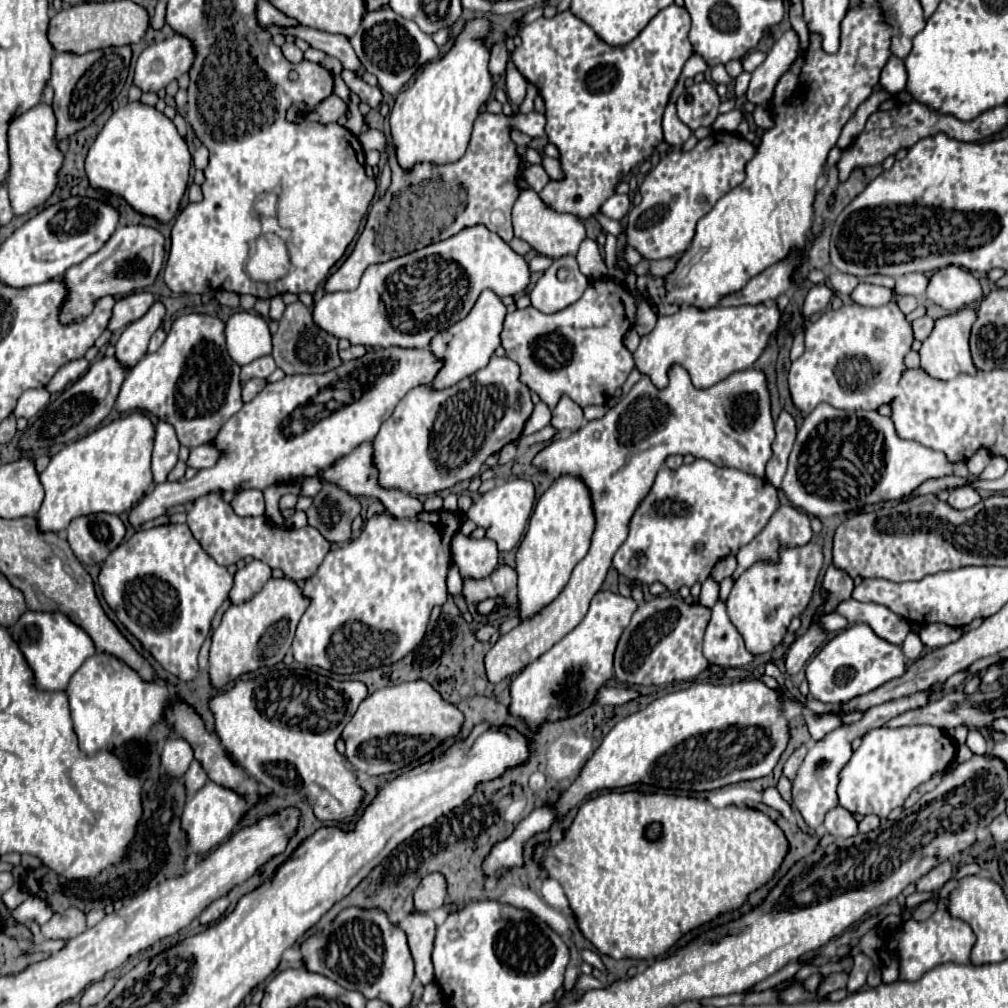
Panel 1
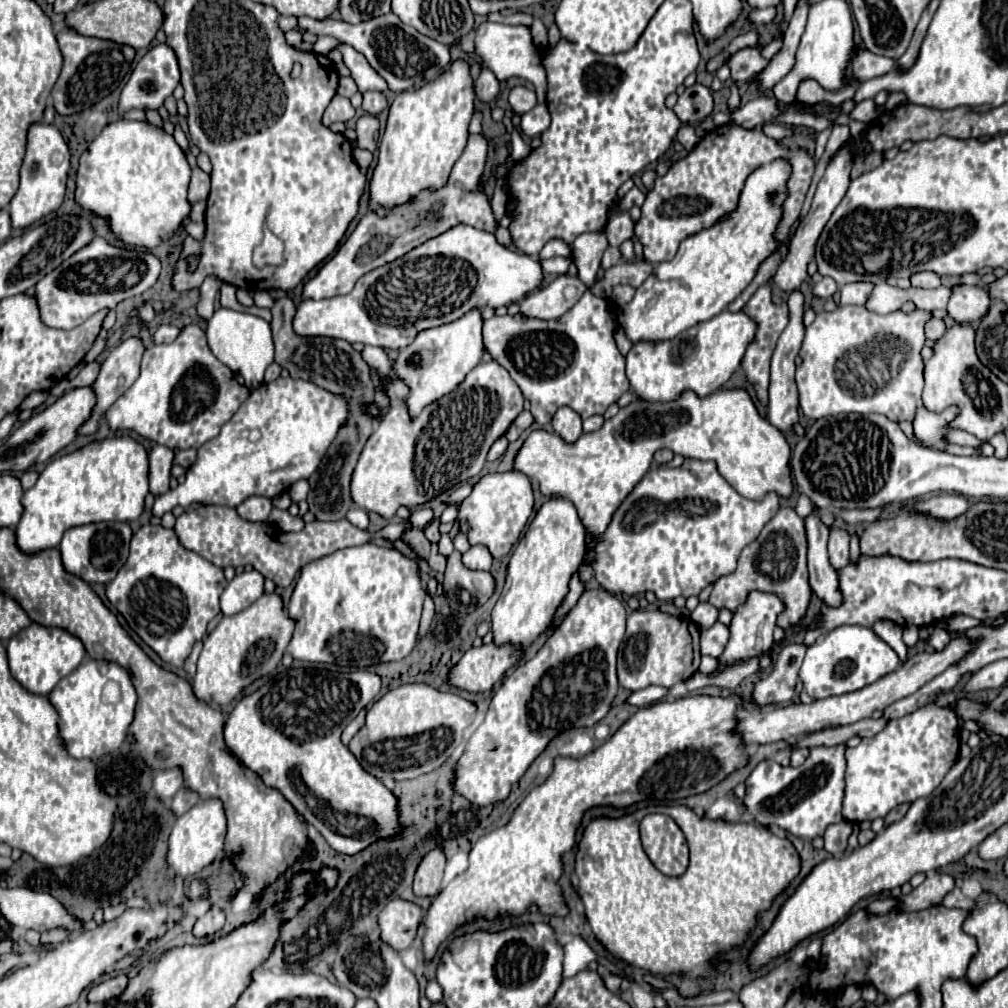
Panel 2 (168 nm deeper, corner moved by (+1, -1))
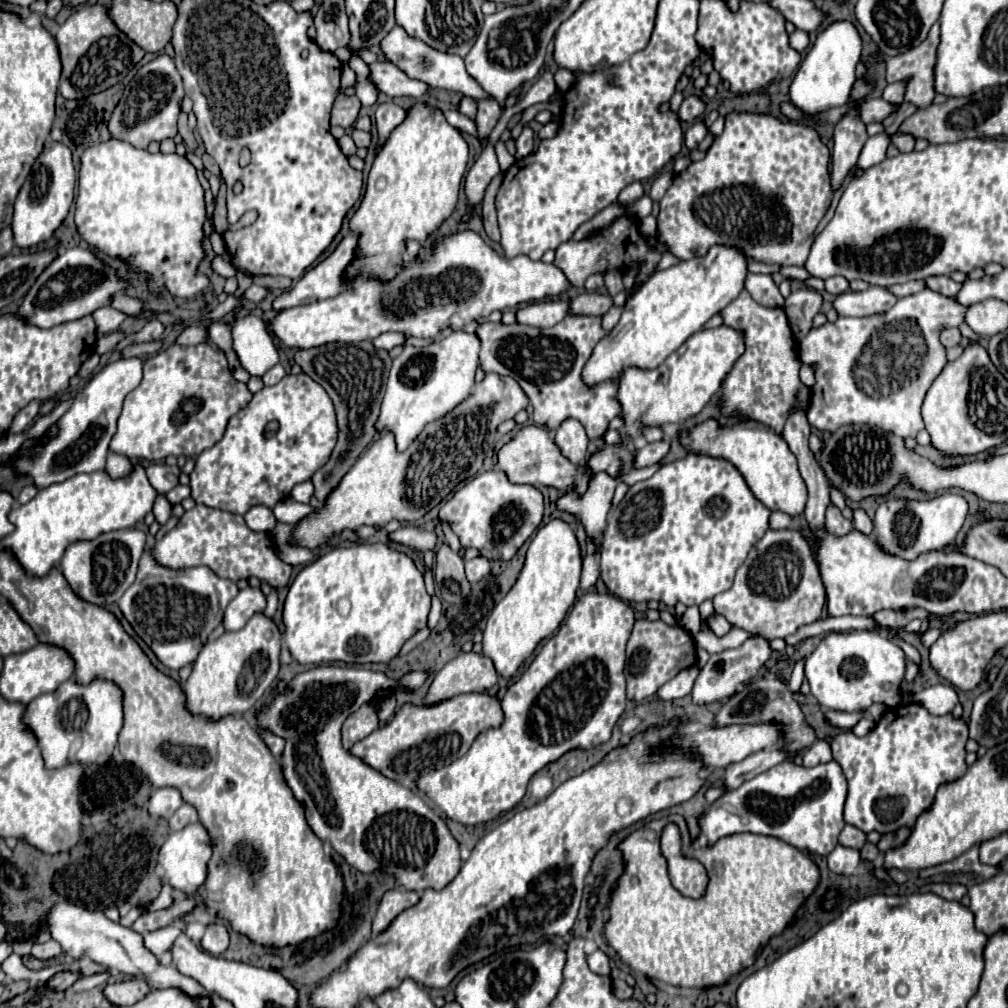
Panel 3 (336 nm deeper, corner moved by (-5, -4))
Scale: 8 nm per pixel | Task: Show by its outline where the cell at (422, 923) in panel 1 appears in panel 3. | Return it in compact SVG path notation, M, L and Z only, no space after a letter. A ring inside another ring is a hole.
M392 890L392 892L386 892L382 902L380 902L380 908L376 912L376 918L374 918L374 924L372 924L372 932L374 934L382 934L384 930L388 930L388 926L394 922L394 918L398 914L402 914L404 910L408 910L410 906L414 906L416 902L416 894L408 892L408 890Z

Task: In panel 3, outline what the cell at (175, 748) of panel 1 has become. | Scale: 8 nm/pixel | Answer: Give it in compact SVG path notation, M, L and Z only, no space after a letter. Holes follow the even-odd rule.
M156 788L148 802L148 812L152 812L152 816L170 818L180 804L184 804L184 800L178 788Z

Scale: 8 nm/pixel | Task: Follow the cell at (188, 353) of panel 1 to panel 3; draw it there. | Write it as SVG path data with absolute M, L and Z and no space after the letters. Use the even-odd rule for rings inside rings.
M210 342L196 346L172 344L144 362L144 378L140 386L124 398L124 408L118 418L118 430L110 442L110 450L136 460L164 460L170 454L198 456L224 436L228 420L242 410L250 398L252 392L246 388L246 384L232 376L226 354L220 348Z

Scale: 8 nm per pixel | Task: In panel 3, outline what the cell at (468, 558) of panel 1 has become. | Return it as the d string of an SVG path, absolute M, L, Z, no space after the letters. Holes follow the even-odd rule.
M476 556L472 560L466 560L466 576L470 582L482 580L490 572L490 560L484 556Z

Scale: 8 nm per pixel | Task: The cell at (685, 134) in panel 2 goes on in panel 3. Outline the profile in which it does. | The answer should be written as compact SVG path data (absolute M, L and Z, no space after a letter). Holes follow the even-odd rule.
M696 122L696 124L692 124L688 130L686 130L686 134L684 134L684 138L686 138L686 146L692 150L692 148L696 148L702 140L704 140L704 136L706 136L706 126L704 126L704 122Z

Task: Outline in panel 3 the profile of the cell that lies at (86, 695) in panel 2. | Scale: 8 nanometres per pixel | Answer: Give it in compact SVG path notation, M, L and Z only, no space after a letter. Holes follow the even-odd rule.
M70 678L54 692L32 700L24 714L24 722L30 724L32 732L36 732L46 766L60 768L72 760L92 764L98 756L114 752L118 746L118 734L124 724L122 698L122 690L108 680L96 678L90 686L84 686Z

